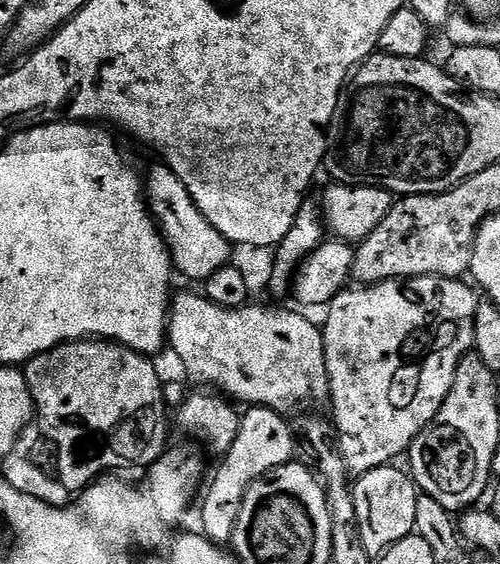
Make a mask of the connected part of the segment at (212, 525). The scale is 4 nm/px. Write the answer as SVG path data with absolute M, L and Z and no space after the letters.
M264 406L249 407L247 411L241 415L236 440L221 459L222 464L204 498L200 514L201 533L221 546L227 545L233 539L244 496L252 483L287 464L296 454L296 436L283 415Z

